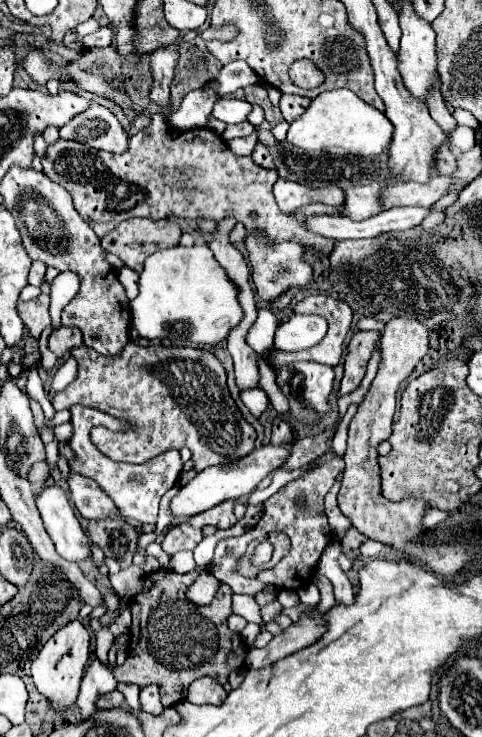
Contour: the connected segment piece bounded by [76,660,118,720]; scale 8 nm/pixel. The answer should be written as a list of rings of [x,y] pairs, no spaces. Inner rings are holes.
[[[94,660],[90,664],[90,668],[86,670],[82,684],[80,684],[80,694],[78,694],[78,708],[82,714],[82,720],[88,720],[92,714],[98,712],[96,702],[106,696],[108,692],[116,690],[118,682],[112,676],[112,670],[102,666],[98,660]]]

